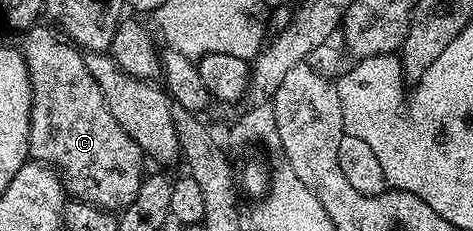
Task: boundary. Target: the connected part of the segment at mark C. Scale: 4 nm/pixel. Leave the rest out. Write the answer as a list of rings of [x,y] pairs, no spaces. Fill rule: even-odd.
[[[35,23],[21,34],[20,52],[26,61],[31,87],[30,157],[35,162],[53,167],[71,198],[86,201],[98,209],[113,210],[114,201],[122,197],[118,189],[126,189],[126,197],[132,199],[141,187],[144,154],[142,148],[122,130],[120,123],[112,119],[112,111],[108,111],[108,103],[104,103],[104,91],[100,91],[96,79],[88,75],[85,56],[69,40],[54,33],[49,33],[42,23]]]

